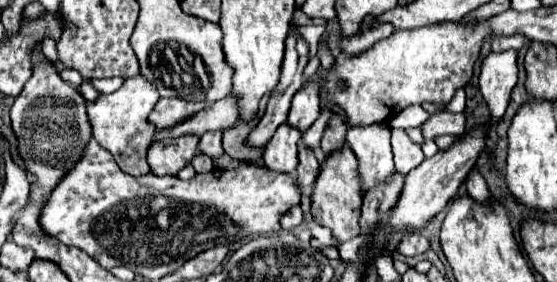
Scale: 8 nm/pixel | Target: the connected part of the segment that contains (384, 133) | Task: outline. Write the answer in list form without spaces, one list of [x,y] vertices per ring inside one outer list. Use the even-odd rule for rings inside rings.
[[[388,122],[352,126],[348,132],[348,146],[354,150],[362,172],[362,192],[378,180],[386,180],[394,172],[392,160],[392,126]]]

